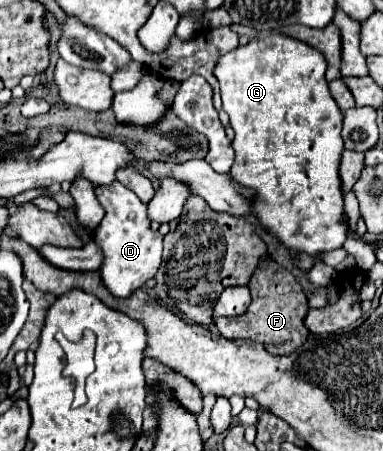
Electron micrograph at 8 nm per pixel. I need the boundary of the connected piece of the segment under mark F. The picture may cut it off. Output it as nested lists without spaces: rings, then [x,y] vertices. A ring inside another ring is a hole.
[[[266,257],[262,259],[262,265],[256,271],[256,275],[252,275],[252,283],[248,285],[248,289],[252,293],[252,303],[244,315],[214,321],[220,335],[226,339],[252,339],[262,345],[276,345],[276,347],[290,341],[290,347],[294,349],[302,347],[310,335],[310,331],[304,325],[308,299],[302,291],[302,285],[294,279],[294,275],[282,265],[278,265],[274,259]],[[266,293],[268,293],[268,301],[266,301]]]

